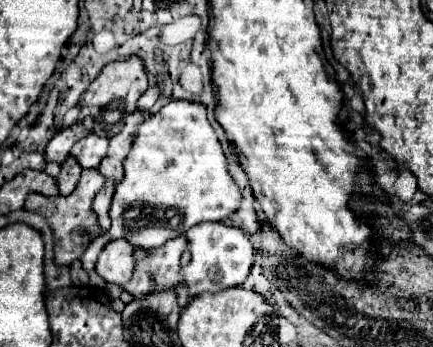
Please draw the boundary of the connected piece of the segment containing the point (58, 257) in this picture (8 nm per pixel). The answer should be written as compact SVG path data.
M85 169L81 173L81 179L79 179L75 191L67 197L63 197L63 195L47 197L47 195L41 195L41 193L31 193L27 197L25 209L45 215L47 221L51 223L51 227L53 227L53 233L55 233L55 263L57 265L71 265L75 259L79 259L85 253L85 249L91 245L91 241L103 233L99 219L93 211L93 199L101 191L105 181L107 179L103 179L99 169Z

